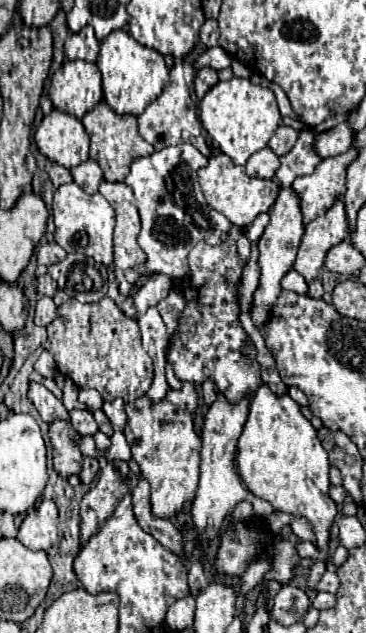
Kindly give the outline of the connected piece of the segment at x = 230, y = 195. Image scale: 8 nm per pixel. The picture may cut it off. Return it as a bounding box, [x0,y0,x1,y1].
[198,153,278,227]

